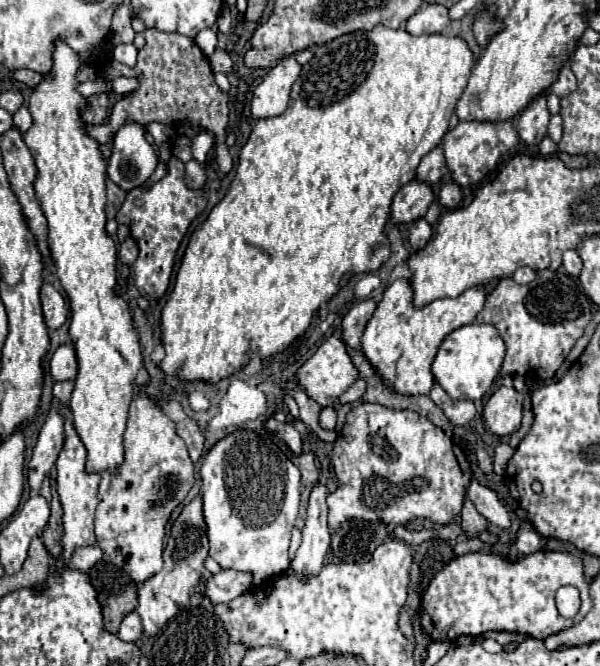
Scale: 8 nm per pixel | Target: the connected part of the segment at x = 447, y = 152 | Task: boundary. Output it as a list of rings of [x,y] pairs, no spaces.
[[[514,118],[500,122],[470,120],[470,122],[460,122],[454,130],[448,130],[446,136],[442,138],[442,148],[454,180],[460,186],[474,186],[482,180],[482,176],[486,176],[498,164],[498,156],[502,158],[518,142],[520,138],[514,128]]]

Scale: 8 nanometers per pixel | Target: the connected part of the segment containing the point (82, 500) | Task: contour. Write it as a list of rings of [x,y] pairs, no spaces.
[[[66,418],[66,424],[64,424],[64,436],[66,436],[66,442],[64,442],[64,446],[62,446],[60,454],[58,454],[58,460],[56,460],[56,470],[58,470],[58,494],[60,494],[62,508],[64,508],[64,518],[62,518],[62,520],[64,520],[64,536],[62,536],[62,548],[64,548],[64,552],[62,552],[62,556],[60,556],[58,560],[62,560],[62,558],[70,558],[72,552],[74,552],[74,548],[78,548],[78,546],[90,546],[90,544],[96,542],[96,536],[94,536],[94,512],[96,512],[96,506],[98,506],[96,494],[98,494],[98,482],[100,482],[100,474],[96,474],[96,472],[88,472],[88,470],[86,470],[86,446],[82,444],[80,436],[76,434],[76,428],[74,428],[74,424],[72,424],[70,418]]]

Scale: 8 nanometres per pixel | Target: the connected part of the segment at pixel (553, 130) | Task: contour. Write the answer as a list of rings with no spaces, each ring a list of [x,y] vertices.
[[[554,114],[554,116],[550,118],[548,136],[550,136],[554,142],[560,142],[560,138],[562,138],[562,116],[560,116],[560,114]]]

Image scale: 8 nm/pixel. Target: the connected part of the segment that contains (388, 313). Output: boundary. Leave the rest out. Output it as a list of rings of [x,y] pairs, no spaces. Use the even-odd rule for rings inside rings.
[[[408,278],[394,280],[384,298],[378,302],[378,308],[366,330],[362,334],[362,350],[370,364],[378,370],[388,386],[392,386],[400,394],[430,394],[434,384],[434,376],[430,372],[434,356],[442,344],[442,340],[460,326],[472,324],[476,314],[484,308],[486,290],[484,286],[474,286],[462,292],[456,298],[440,298],[422,308],[412,304],[412,286]],[[384,302],[394,302],[390,308],[384,308]]]

